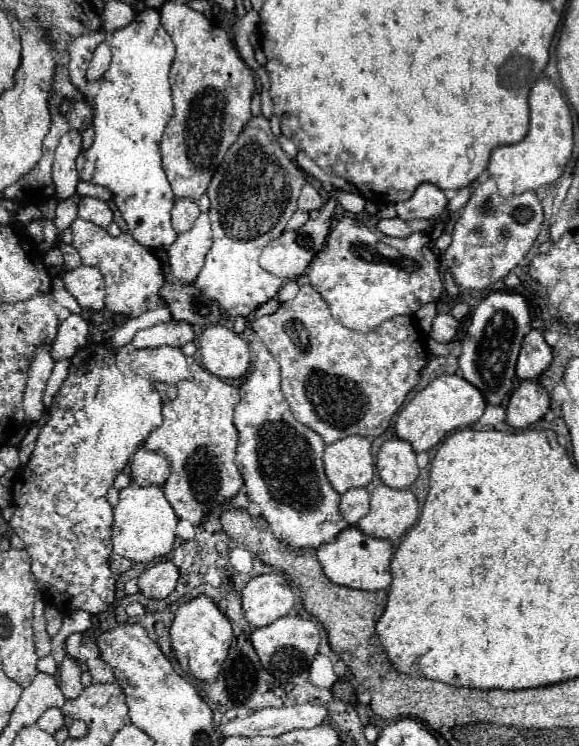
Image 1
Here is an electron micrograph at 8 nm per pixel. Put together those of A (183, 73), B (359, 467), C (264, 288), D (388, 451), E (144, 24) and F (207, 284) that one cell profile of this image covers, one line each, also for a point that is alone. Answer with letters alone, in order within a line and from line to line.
A
B
C F
D
E

